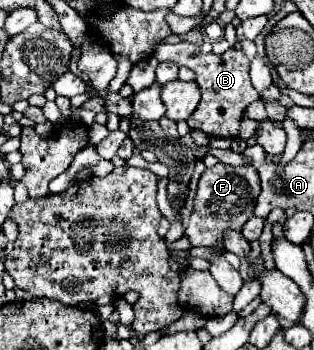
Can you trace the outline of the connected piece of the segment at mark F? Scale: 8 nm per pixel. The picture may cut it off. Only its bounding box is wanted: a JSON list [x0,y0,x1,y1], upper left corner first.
[184,163,260,245]

